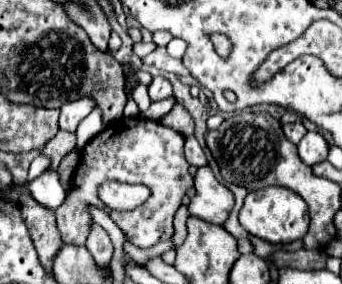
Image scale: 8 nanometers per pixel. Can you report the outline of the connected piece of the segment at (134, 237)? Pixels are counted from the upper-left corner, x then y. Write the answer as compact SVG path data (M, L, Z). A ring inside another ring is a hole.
M139 116L119 118L117 122L111 122L101 134L97 134L97 138L93 138L83 148L81 162L73 176L73 188L67 200L55 210L57 230L61 232L63 244L85 244L89 234L87 230L93 222L87 206L97 206L105 210L111 220L125 232L125 238L137 248L151 248L157 242L169 240L173 236L173 216L181 206L185 192L193 186L193 176L187 168L189 162L183 156L183 136L177 130ZM109 180L125 184L145 184L151 188L151 196L135 210L109 210L97 198L97 186Z

